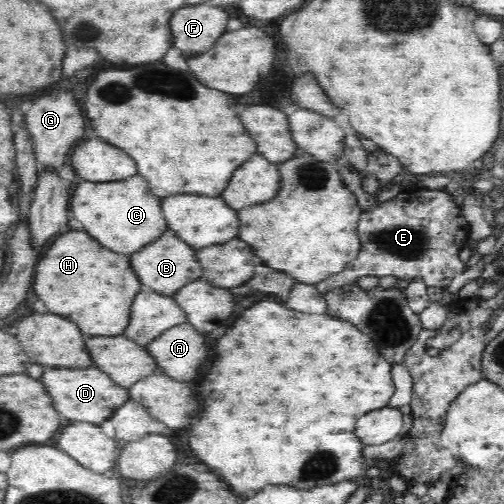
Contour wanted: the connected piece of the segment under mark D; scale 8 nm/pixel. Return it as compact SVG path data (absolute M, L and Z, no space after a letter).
M44 368L39 381L46 389L51 400L51 406L55 412L66 418L66 420L91 422L100 425L107 420L117 406L126 399L127 389L118 386L110 380L107 374L94 368L84 370L70 370L70 368Z

